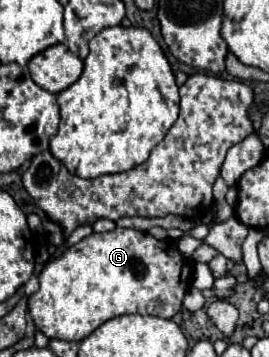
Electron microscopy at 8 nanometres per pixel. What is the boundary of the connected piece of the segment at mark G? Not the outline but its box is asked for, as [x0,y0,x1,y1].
[29,229,193,341]

